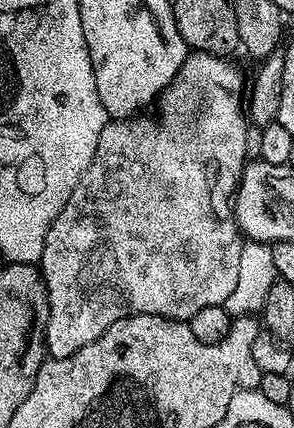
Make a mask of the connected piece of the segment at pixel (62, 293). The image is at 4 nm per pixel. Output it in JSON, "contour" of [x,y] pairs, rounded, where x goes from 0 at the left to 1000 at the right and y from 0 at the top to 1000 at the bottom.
{"contour":[[[653,119],[633,133],[633,143],[619,152],[612,168],[599,173],[599,185],[565,206],[558,220],[541,224],[537,252],[544,250],[544,271],[534,278],[490,278],[493,273],[452,273],[446,278],[398,278],[357,287],[347,301],[347,320],[333,320],[333,339],[320,348],[320,376],[306,376],[306,386],[293,395],[293,404],[279,404],[279,423],[265,423],[265,432],[252,432],[252,451],[238,451],[238,470],[224,470],[224,479],[211,488],[211,498],[170,526],[170,544],[156,544],[156,563],[143,582],[143,600],[129,617],[136,640],[150,645],[156,657],[156,675],[163,678],[163,757],[156,759],[156,778],[150,780],[150,806],[160,827],[180,839],[207,839],[211,834],[238,834],[252,825],[265,825],[265,815],[279,815],[293,806],[306,806],[306,797],[333,797],[333,787],[347,787],[347,778],[361,778],[361,769],[374,769],[374,759],[388,759],[388,750],[415,750],[446,736],[534,736],[554,745],[605,745],[636,750],[660,741],[660,731],[680,729],[687,722],[714,722],[718,717],[755,717],[769,703],[769,694],[782,694],[796,666],[810,657],[810,617],[823,600],[823,542],[816,528],[803,523],[803,488],[796,467],[806,444],[816,435],[816,411],[830,404],[830,386],[837,364],[830,364],[830,278],[837,287],[837,175],[813,166],[789,150],[786,136],[755,129],[718,129],[697,119]]]}

